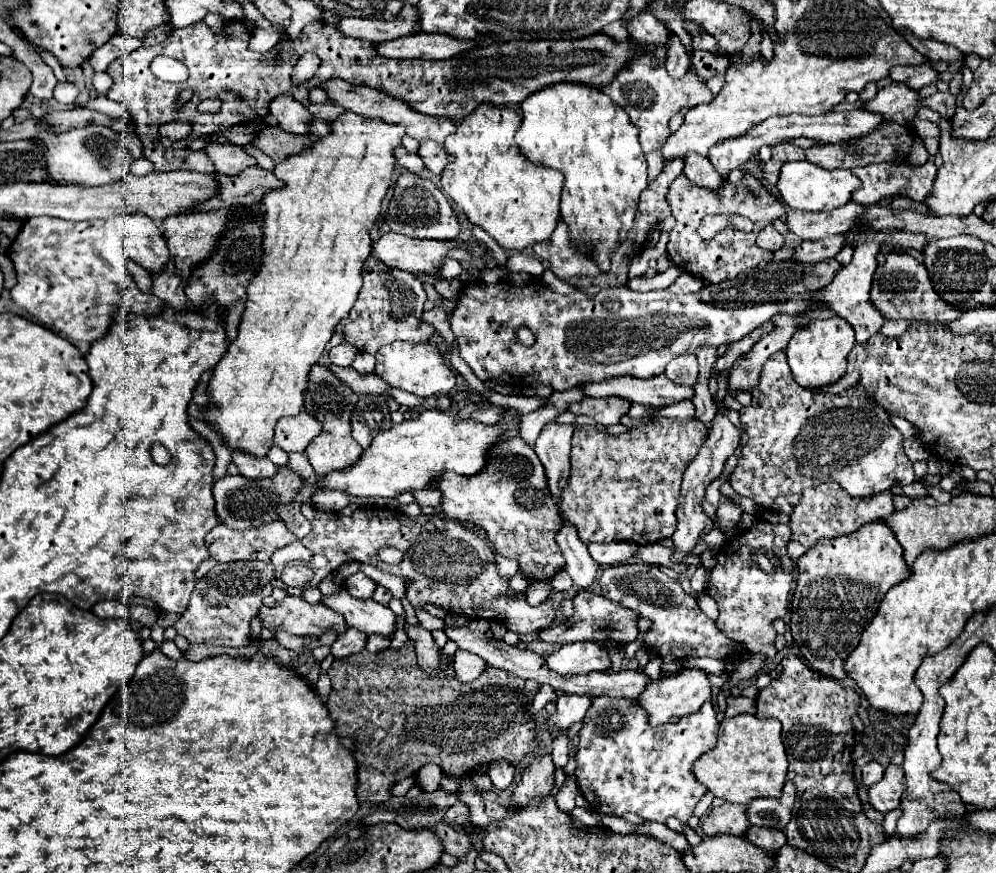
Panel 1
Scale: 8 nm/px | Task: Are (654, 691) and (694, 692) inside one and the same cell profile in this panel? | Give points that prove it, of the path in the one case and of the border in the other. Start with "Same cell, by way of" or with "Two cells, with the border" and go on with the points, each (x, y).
Same cell, by way of (654, 701), (676, 698)

